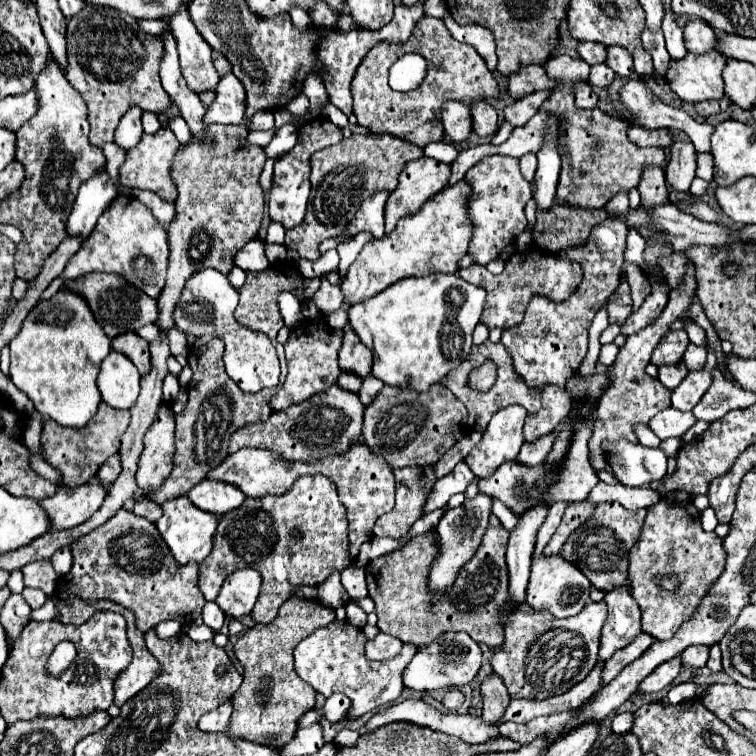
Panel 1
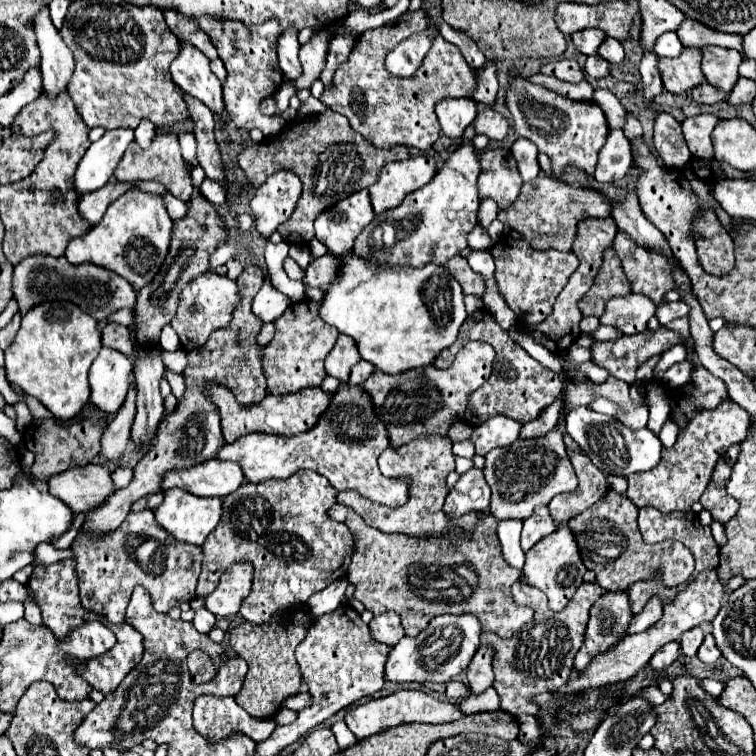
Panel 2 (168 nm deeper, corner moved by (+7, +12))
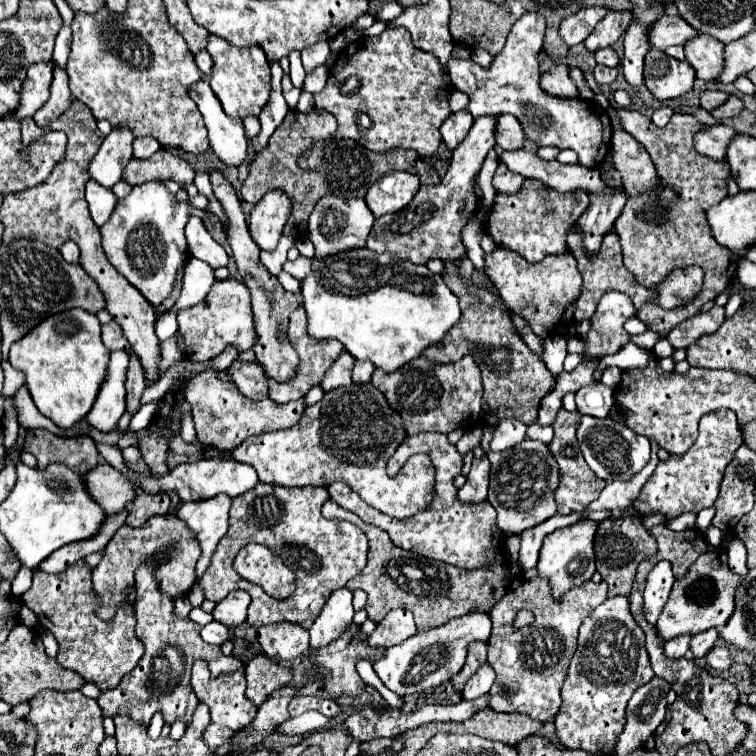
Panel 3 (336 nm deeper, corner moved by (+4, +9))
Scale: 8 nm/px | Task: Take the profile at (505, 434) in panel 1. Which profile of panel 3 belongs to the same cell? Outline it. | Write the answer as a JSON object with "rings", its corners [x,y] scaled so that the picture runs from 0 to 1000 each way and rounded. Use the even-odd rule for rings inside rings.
{"rings":[[[665,554],[652,575],[652,583],[649,583],[649,594],[652,597],[668,597],[668,594],[676,594],[681,591],[684,586],[689,586],[694,581],[694,570],[697,570],[697,562],[684,557],[684,554]]]}

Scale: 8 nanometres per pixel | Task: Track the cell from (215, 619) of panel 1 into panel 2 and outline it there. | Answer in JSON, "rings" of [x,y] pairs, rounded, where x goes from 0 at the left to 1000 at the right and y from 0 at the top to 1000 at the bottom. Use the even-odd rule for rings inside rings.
{"rings":[[[265,804],[265,807],[259,807],[259,815],[257,815],[254,823],[257,823],[262,836],[275,839],[278,831],[283,828],[283,823],[286,823],[286,815],[280,810],[275,810],[275,804]]]}

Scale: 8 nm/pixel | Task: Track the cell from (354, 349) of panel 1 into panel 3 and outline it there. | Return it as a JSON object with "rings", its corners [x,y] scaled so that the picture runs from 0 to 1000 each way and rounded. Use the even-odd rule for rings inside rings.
{"rings":[[[454,464],[448,470],[448,475],[438,483],[438,488],[430,493],[430,499],[425,504],[425,515],[438,517],[438,515],[446,515],[446,512],[464,509],[467,480],[470,480],[470,475],[464,470],[459,470],[459,464]]]}

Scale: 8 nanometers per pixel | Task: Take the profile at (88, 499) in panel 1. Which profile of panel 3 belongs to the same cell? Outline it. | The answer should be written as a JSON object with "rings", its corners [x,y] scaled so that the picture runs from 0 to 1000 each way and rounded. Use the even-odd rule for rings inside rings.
{"rings":[[[142,612],[115,626],[112,642],[142,681],[160,679],[181,655],[181,639]]]}

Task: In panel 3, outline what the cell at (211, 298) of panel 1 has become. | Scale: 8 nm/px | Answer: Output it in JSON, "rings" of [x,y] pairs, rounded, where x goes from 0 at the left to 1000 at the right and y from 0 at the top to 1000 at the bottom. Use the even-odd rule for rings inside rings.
{"rings":[[[311,369],[284,372],[274,393],[263,403],[239,411],[234,425],[237,425],[237,438],[245,448],[247,475],[258,480],[271,480],[271,478],[284,475],[303,456],[308,456],[319,467],[319,464],[332,462],[340,454],[329,382],[319,372],[311,372]]]}

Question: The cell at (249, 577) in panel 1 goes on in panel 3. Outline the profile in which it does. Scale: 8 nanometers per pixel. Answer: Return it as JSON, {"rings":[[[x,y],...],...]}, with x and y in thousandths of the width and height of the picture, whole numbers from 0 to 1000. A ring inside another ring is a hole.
{"rings":[[[308,782],[295,795],[287,798],[287,803],[282,808],[282,816],[284,816],[284,821],[290,821],[295,827],[313,829],[313,827],[327,821],[327,803],[329,803],[329,798],[332,798],[329,784]]]}

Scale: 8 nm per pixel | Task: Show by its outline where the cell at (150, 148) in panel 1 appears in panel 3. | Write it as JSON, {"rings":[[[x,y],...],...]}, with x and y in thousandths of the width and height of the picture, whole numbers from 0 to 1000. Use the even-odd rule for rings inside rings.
{"rings":[[[210,197],[197,210],[173,210],[163,229],[163,239],[171,245],[187,245],[192,239],[234,239],[237,245],[250,245],[255,234],[255,224],[221,197]]]}

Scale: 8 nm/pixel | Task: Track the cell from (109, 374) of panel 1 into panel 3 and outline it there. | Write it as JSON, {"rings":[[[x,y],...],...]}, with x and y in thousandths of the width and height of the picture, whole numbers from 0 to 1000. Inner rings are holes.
{"rings":[[[149,464],[144,478],[144,496],[131,517],[131,525],[120,544],[115,546],[115,557],[120,565],[134,573],[155,570],[155,560],[165,546],[165,491],[171,483],[171,470],[165,464]]]}

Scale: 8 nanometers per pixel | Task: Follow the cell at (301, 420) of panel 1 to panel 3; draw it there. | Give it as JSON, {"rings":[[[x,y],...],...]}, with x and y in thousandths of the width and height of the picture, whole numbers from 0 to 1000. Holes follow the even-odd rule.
{"rings":[[[271,488],[271,491],[261,493],[258,499],[253,499],[245,512],[245,528],[253,536],[261,581],[269,589],[284,591],[290,597],[308,597],[311,591],[316,591],[321,586],[321,581],[340,575],[340,573],[382,567],[390,560],[396,560],[396,554],[401,552],[401,544],[403,544],[401,528],[385,530],[377,536],[361,533],[358,528],[332,530],[316,520],[308,501],[303,501],[300,491],[287,491],[287,488]]]}

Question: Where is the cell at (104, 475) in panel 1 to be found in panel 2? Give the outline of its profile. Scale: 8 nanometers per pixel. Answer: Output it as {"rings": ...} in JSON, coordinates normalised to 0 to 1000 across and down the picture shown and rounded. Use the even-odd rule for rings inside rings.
{"rings":[[[172,511],[172,519],[169,519],[161,540],[156,542],[156,548],[151,550],[151,556],[146,558],[146,563],[140,566],[140,571],[135,577],[132,601],[146,611],[156,608],[172,585],[172,563],[175,563],[175,556],[180,548],[177,529],[180,529],[180,513]]]}

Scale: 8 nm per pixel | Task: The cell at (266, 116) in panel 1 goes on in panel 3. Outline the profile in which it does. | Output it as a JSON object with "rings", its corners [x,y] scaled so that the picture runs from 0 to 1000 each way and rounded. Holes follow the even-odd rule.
{"rings":[[[369,83],[358,86],[358,97],[361,97],[361,120],[358,120],[358,131],[356,136],[348,142],[345,152],[343,152],[343,163],[345,163],[345,173],[343,173],[343,184],[353,187],[358,181],[358,176],[372,165],[372,160],[377,157],[382,142],[374,131],[374,120],[372,120],[372,99],[374,91]]]}

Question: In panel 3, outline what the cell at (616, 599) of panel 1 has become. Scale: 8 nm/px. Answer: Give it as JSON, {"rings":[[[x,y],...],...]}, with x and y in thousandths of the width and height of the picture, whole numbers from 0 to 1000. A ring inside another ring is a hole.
{"rings":[[[808,790],[798,800],[792,800],[769,827],[766,832],[766,856],[753,877],[753,888],[747,893],[747,903],[742,909],[745,930],[734,946],[734,970],[745,988],[750,991],[771,991],[784,999],[808,999],[816,985],[816,972],[821,972],[827,962],[827,938],[843,909],[858,903],[866,896],[858,866],[853,858],[853,837],[840,824],[832,808],[829,790]]]}

